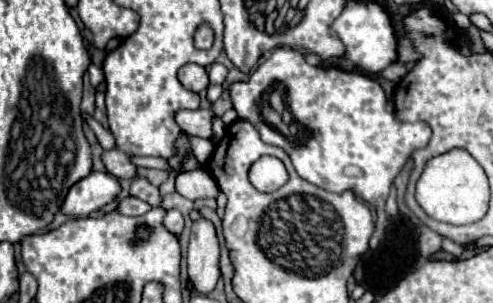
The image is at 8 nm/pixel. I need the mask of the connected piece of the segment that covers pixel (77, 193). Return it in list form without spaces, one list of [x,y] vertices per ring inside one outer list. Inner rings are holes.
[[[93,171],[89,177],[77,181],[69,189],[61,211],[75,217],[87,217],[91,211],[97,211],[107,203],[113,203],[119,193],[121,183],[117,177],[111,177],[105,171]]]

